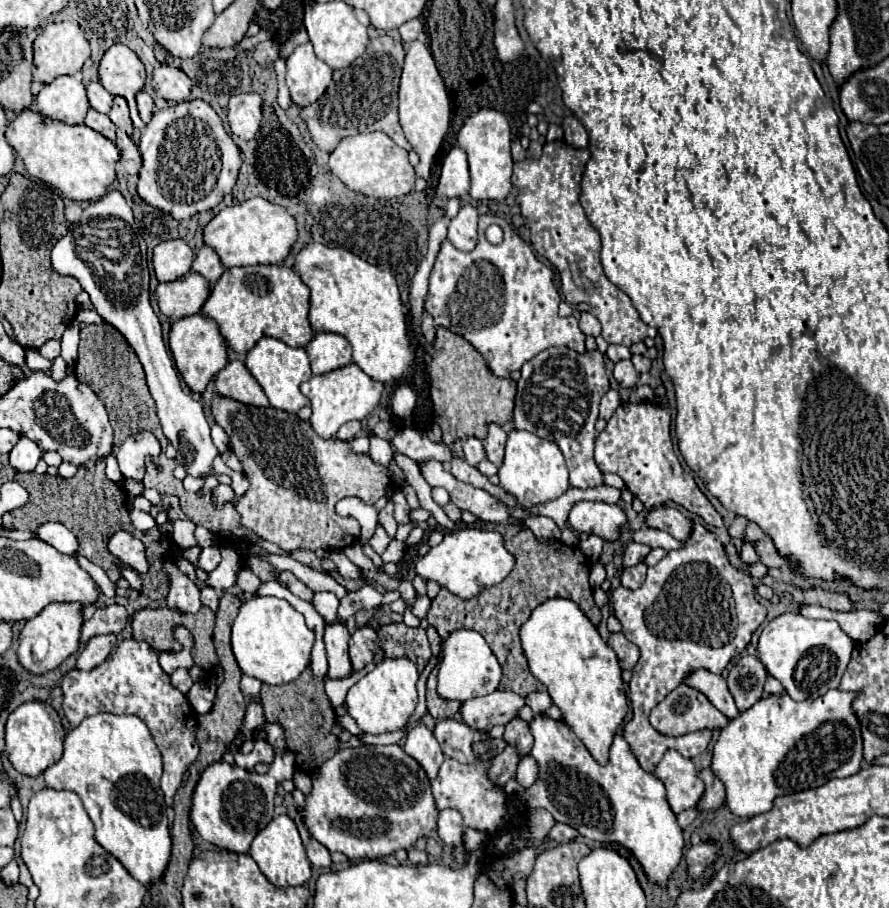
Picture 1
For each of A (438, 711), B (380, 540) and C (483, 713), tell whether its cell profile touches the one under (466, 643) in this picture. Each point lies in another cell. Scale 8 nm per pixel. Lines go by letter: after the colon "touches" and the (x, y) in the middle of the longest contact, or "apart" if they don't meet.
A: touches (439, 693)
B: apart
C: touches (479, 696)

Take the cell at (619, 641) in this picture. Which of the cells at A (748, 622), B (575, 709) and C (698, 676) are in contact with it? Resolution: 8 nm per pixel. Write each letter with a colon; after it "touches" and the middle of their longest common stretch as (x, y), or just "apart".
A: touches (633, 644)
B: touches (615, 654)
C: apart

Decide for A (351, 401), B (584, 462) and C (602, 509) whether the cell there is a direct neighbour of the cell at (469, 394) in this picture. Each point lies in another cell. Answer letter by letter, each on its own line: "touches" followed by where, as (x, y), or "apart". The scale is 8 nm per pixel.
A: apart
B: touches (514, 401)
C: apart

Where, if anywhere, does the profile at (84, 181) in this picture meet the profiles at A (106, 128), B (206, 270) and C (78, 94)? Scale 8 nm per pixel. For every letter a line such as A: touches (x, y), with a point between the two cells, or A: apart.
A: touches (99, 132)
B: apart
C: touches (55, 119)

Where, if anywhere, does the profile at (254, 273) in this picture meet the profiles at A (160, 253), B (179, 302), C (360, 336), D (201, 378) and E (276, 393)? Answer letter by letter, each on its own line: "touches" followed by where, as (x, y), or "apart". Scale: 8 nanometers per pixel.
A: apart
B: touches (206, 300)
C: touches (309, 298)
D: touches (217, 326)
E: touches (273, 338)

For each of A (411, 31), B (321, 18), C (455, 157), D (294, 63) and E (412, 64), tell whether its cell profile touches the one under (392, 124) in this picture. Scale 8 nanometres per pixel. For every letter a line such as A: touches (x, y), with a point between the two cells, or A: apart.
A: touches (400, 40)
B: touches (356, 58)
C: apart
D: touches (323, 93)
E: touches (398, 103)

